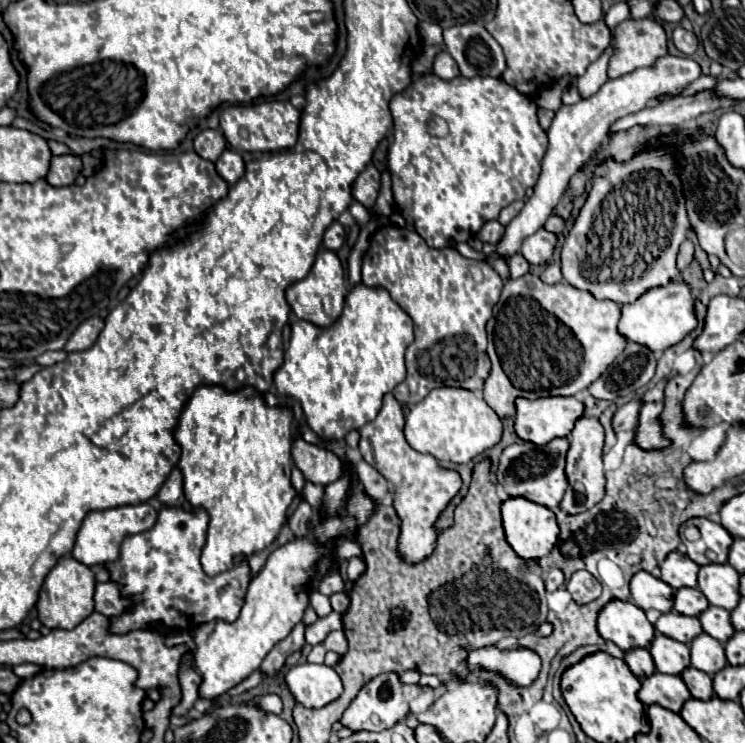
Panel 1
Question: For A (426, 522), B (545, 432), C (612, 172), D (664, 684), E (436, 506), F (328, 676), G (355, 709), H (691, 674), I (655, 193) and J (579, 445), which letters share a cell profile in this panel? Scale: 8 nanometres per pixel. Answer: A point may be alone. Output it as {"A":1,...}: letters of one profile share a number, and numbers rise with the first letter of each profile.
{"A":1,"B":2,"C":3,"D":4,"E":1,"F":5,"G":6,"H":7,"I":3,"J":8}

